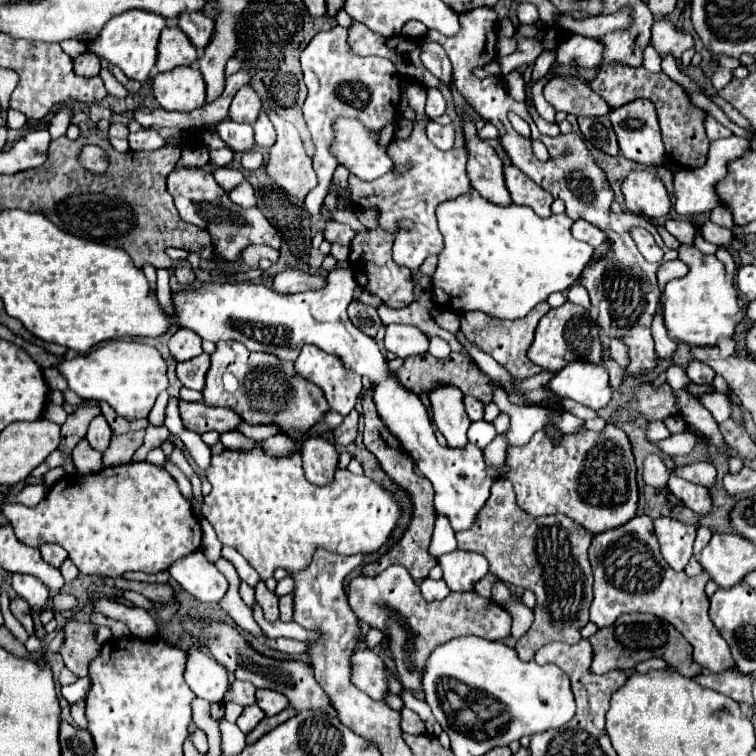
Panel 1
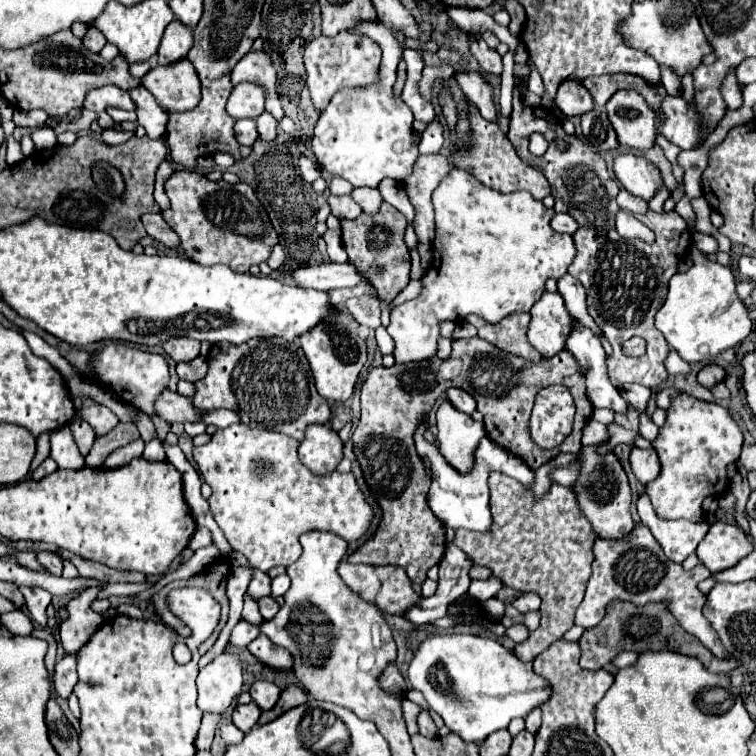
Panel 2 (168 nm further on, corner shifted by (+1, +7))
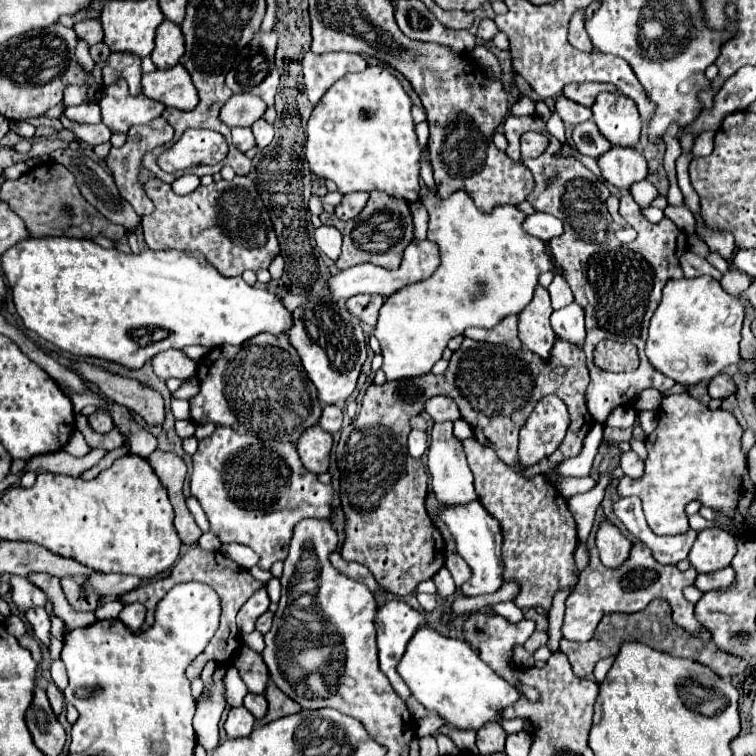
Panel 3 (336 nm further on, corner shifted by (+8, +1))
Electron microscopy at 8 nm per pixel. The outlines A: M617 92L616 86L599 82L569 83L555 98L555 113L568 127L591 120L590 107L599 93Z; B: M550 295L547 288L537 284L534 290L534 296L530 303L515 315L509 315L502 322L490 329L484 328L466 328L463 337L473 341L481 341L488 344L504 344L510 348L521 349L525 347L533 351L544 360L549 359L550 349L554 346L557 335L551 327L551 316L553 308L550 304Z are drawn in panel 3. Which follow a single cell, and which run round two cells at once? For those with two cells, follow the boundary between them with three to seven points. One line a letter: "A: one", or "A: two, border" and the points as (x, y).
A: two, border (560, 94), (575, 102), (589, 108)
B: two, border (517, 314), (517, 336), (522, 346)

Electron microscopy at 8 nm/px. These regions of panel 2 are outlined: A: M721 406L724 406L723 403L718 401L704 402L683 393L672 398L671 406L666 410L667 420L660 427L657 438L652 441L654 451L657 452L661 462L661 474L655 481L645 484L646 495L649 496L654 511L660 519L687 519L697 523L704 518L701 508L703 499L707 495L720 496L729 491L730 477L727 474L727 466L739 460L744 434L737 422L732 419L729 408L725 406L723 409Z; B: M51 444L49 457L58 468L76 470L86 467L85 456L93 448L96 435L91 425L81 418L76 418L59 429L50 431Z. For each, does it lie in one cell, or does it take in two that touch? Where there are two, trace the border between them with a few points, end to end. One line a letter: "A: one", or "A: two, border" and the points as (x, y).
A: one
B: two, border (68, 424), (67, 426), (70, 429), (76, 447), (84, 458)

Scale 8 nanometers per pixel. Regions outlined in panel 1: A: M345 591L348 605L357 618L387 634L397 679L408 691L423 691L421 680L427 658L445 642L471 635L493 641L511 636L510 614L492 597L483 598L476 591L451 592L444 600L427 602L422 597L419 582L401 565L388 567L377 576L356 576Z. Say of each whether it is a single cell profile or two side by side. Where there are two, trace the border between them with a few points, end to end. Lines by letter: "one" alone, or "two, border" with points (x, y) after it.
A: one

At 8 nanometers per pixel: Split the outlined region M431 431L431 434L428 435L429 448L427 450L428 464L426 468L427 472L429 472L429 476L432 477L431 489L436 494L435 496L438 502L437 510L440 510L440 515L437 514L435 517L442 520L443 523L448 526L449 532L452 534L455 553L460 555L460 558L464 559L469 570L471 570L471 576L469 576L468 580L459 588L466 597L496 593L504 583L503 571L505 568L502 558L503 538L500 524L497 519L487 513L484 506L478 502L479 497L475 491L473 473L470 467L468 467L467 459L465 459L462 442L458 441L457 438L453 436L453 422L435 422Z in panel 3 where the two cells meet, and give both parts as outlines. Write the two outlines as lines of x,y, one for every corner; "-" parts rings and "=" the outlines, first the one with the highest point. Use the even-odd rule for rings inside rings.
435,422
429,436
428,464
429,476
432,477
432,490
436,494
438,505
443,507
457,507
478,501
479,497
473,483
473,473
468,467
462,442
453,436
453,422
=
478,501
451,508
437,505
437,510
440,510
440,515
437,514
435,517
442,520
452,534
455,553
464,559
471,570
471,576
459,587
462,594
466,597
476,597
496,593
504,583
503,571
505,568
502,558
502,530
497,519
487,513
484,506

